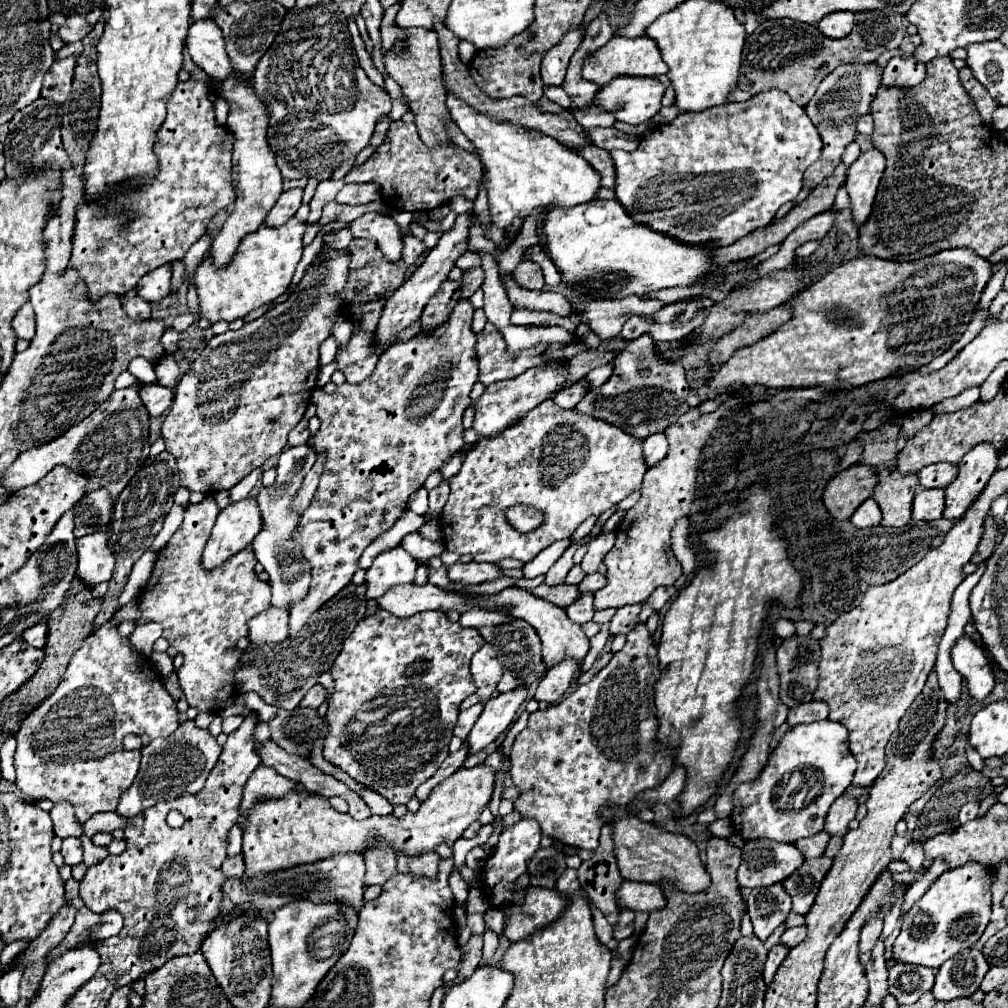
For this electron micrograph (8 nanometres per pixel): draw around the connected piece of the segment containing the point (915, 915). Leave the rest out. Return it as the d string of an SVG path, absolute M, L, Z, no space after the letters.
M966 862L956 870L944 872L904 914L902 930L894 942L894 960L938 968L960 950L970 948L990 920L990 884L990 870L978 862Z

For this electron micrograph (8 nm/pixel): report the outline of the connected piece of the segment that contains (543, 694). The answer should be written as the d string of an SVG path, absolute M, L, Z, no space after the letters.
M564 658L556 666L552 666L540 680L534 698L540 702L558 702L560 696L570 688L572 676L578 668L580 664L574 658Z

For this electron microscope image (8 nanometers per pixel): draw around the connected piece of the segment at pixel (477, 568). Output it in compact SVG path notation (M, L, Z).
M456 562L448 566L448 578L454 582L462 584L480 584L480 582L492 582L496 578L504 576L502 568L498 564L488 564L488 562Z

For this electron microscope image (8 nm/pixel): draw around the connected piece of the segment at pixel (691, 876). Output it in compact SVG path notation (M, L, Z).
M616 808L616 812L608 810L606 820L614 822L614 854L618 858L620 872L626 880L656 884L668 878L688 894L708 888L710 878L702 866L696 844L688 836L666 832L664 828L658 828L652 822L644 822L638 816L628 818L626 808Z

